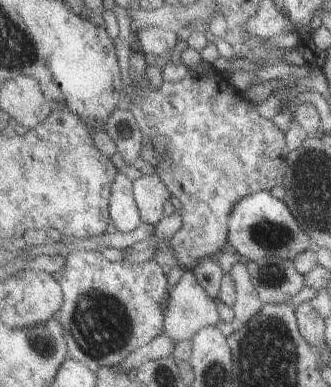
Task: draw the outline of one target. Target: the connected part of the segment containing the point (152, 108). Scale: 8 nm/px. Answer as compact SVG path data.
M196 66L191 67L192 71L183 79L177 80L175 82L163 81L159 88L154 88L146 82L146 76L144 81L140 78L130 79L130 82L124 88L124 95L130 95L132 103L130 109L132 113L136 116L138 123L140 124L143 133L143 152L142 159L150 163L154 168L156 173L162 178L162 181L168 186L171 194L178 198L182 204L181 214L183 217L183 224L180 231L176 233L172 239L168 242L162 242L158 235L150 237L148 240L142 240L135 243L133 246L122 250L124 255L124 260L134 262L135 264L140 262L145 262L152 260L157 252L158 248L164 246L172 246L175 251L175 256L181 261L183 269L192 270L200 260L204 260L207 257L217 258L223 251L230 248L230 229L229 222L231 221L231 213L235 211L236 204L246 196L250 196L253 193L261 191L270 191L276 186L282 186L285 183L287 175L287 157L291 150L287 146L286 133L280 131L274 121L270 118L262 117L258 111L256 111L256 103L253 101L248 101L244 99L237 91L234 86L232 86L230 80L226 80L225 77L215 68L210 68L209 70L204 70L199 72Z

